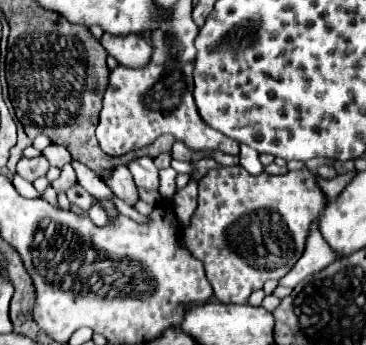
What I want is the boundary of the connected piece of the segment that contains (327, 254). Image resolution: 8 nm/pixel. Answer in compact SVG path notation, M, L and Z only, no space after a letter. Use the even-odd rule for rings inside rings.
M314 222L310 228L310 238L306 242L306 250L302 254L302 258L294 264L294 268L280 280L282 286L294 288L298 282L302 282L306 276L320 272L322 268L326 268L326 264L332 264L332 260L336 260L338 256L334 256L332 248L326 244L326 240L322 240L320 232L318 232L318 224Z

